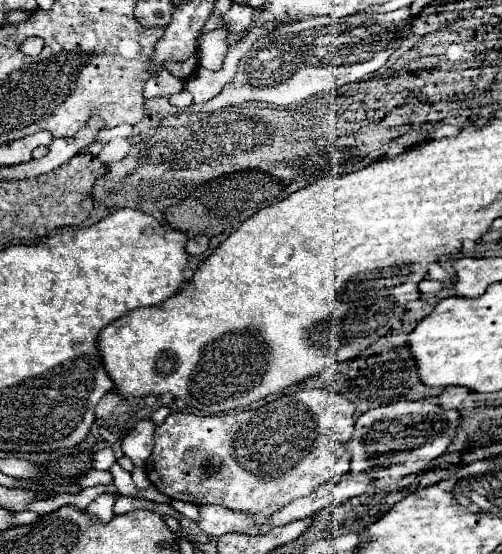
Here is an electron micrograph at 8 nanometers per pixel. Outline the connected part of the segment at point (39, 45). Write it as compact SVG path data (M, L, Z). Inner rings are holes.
M29 37L29 39L27 39L25 43L21 43L19 47L21 47L21 51L23 51L25 55L35 57L35 55L41 53L41 49L43 49L43 41L41 41L41 37Z

